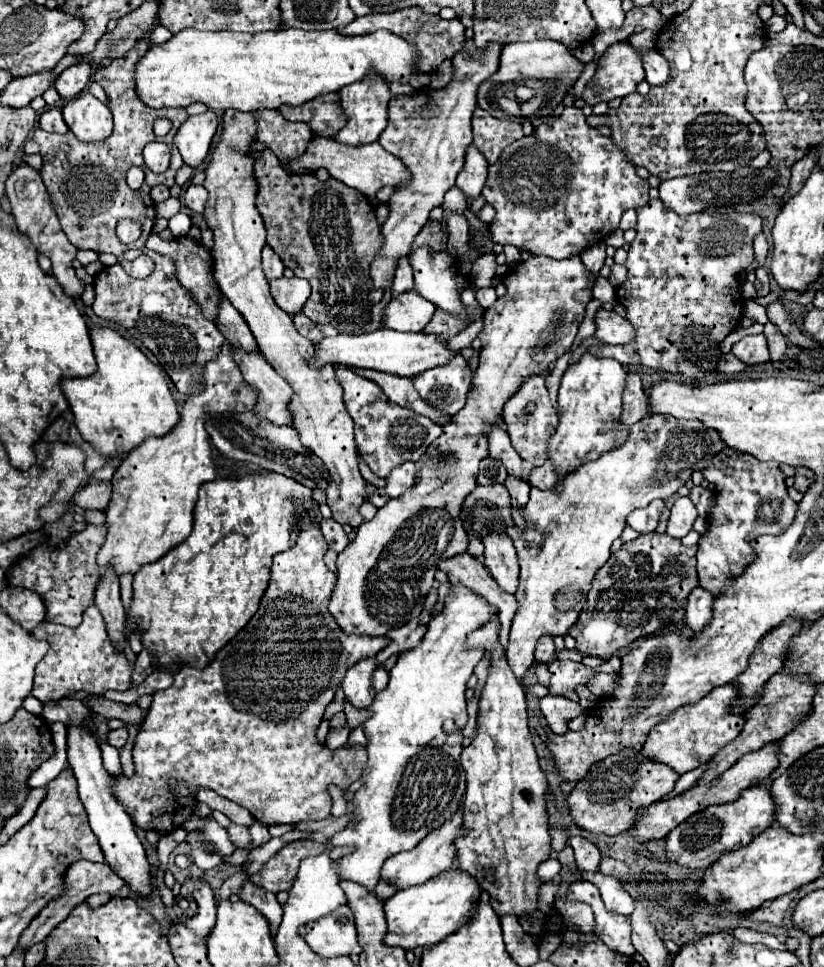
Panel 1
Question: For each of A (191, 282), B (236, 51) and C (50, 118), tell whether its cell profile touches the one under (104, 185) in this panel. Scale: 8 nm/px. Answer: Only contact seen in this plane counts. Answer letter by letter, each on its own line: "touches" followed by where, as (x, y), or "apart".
A: touches (147, 238)
B: touches (138, 93)
C: touches (53, 132)

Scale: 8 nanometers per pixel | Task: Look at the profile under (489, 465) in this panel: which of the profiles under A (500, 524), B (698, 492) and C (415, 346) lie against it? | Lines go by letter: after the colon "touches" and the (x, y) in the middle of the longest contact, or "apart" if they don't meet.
A: touches (490, 484)
B: apart
C: apart

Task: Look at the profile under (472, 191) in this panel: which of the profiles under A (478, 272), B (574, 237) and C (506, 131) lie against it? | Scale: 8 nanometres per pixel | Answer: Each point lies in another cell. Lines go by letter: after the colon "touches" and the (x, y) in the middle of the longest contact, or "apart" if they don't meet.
A: apart
B: touches (485, 180)
C: touches (481, 153)

